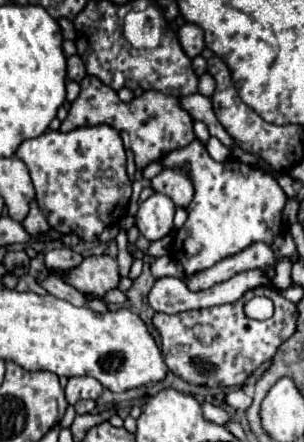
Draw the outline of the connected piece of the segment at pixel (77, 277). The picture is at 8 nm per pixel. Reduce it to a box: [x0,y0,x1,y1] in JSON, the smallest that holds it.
[58,255,120,297]

